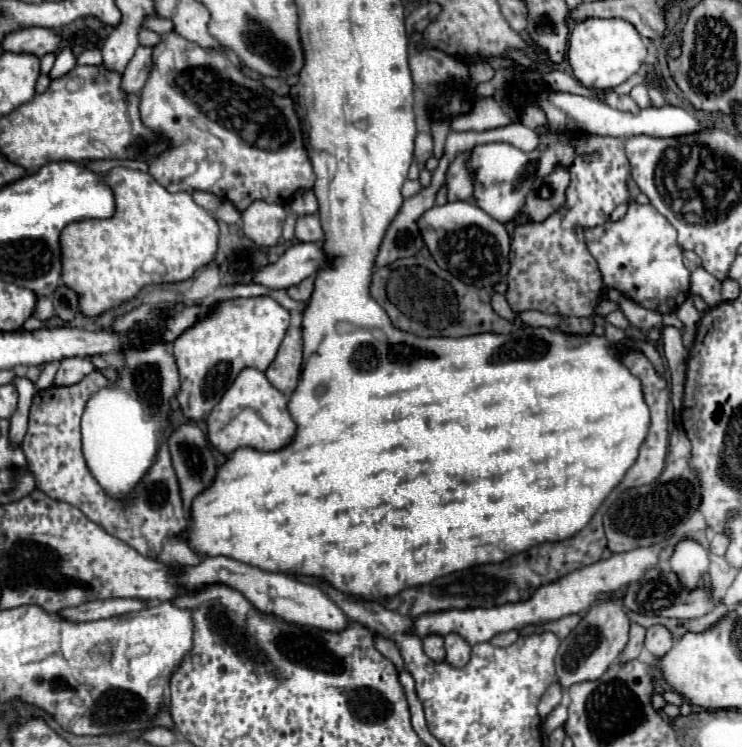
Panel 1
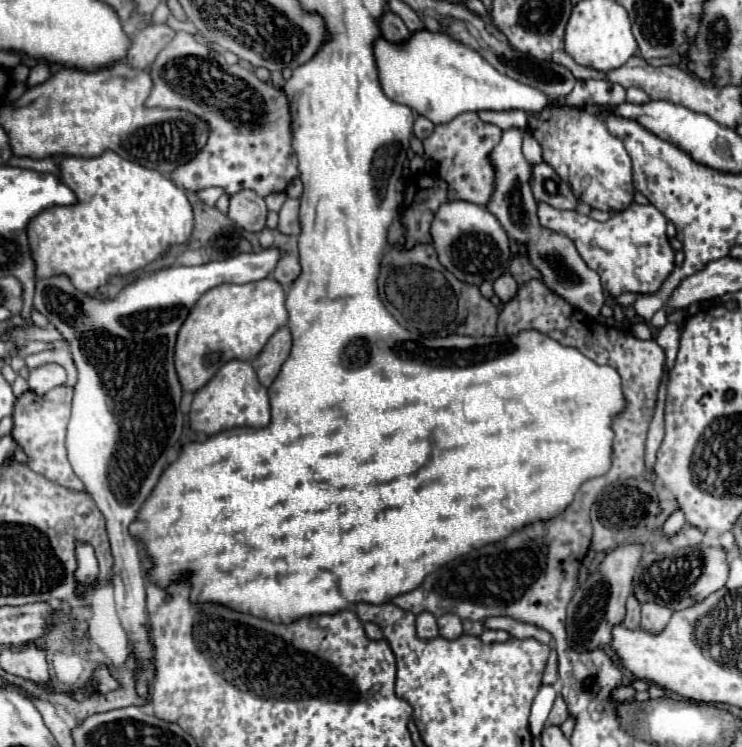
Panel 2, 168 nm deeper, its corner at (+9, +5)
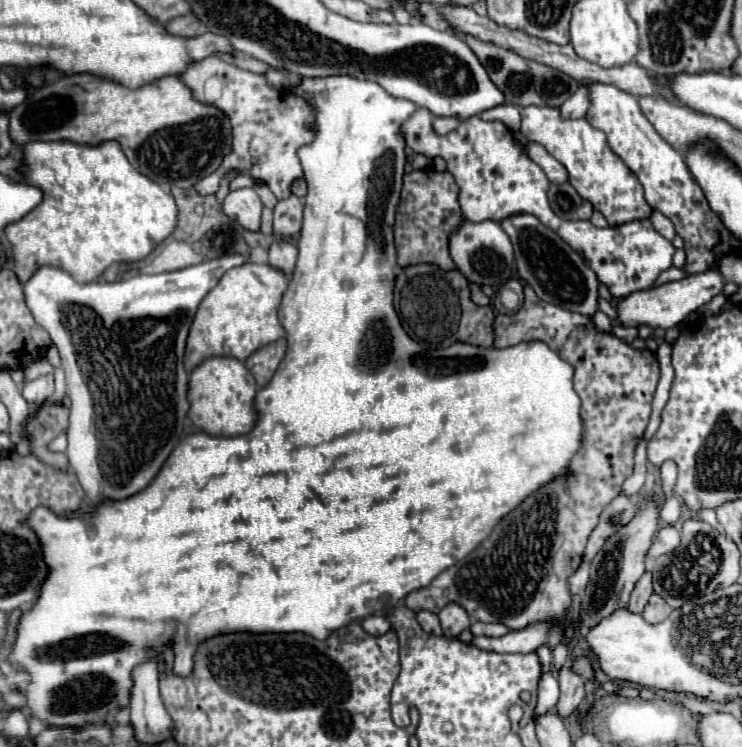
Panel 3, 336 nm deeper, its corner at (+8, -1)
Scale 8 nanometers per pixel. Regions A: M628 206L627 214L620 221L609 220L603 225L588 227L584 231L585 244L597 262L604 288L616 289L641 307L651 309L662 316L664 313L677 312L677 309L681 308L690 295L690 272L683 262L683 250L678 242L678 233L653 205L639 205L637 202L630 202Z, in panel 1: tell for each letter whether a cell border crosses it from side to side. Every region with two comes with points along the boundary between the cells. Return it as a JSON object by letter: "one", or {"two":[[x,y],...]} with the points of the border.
{"A":"one"}

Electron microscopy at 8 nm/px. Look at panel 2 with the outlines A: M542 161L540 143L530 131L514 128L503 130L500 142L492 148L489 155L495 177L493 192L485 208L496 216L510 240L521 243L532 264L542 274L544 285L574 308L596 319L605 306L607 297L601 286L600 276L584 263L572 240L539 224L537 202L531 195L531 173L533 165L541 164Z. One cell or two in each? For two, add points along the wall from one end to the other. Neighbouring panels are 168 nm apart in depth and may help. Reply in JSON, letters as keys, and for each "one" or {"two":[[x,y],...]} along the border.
{"A":{"two":[[525,131],[522,134],[520,148],[523,155],[533,164]]}}

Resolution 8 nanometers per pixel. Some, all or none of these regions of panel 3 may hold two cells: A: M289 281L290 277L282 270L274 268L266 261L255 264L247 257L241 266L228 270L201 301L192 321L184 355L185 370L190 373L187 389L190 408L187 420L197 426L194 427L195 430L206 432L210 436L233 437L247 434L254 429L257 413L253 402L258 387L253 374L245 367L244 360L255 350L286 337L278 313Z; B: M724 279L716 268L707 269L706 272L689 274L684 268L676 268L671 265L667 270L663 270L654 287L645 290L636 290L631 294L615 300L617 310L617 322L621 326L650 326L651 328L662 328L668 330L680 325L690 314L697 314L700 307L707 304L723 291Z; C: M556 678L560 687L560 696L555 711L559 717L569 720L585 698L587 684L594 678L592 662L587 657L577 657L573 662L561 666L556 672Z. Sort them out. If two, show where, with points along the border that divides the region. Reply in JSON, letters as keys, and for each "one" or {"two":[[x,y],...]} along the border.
{"A":{"two":[[243,362],[231,355],[215,355],[203,359],[189,372]]},"B":{"two":[[690,275],[672,281],[654,286]]},"C":{"two":[[571,662],[571,668],[588,682]]}}

